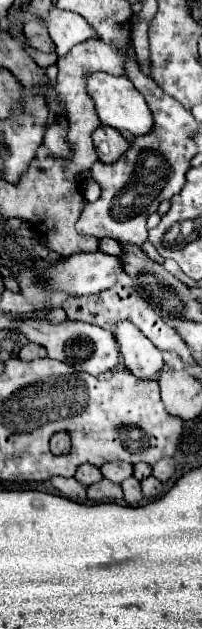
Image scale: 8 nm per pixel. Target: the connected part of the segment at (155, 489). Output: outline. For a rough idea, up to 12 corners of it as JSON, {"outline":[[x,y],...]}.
{"outline":[[156,477],[142,481],[146,497],[160,497],[164,485]]}

